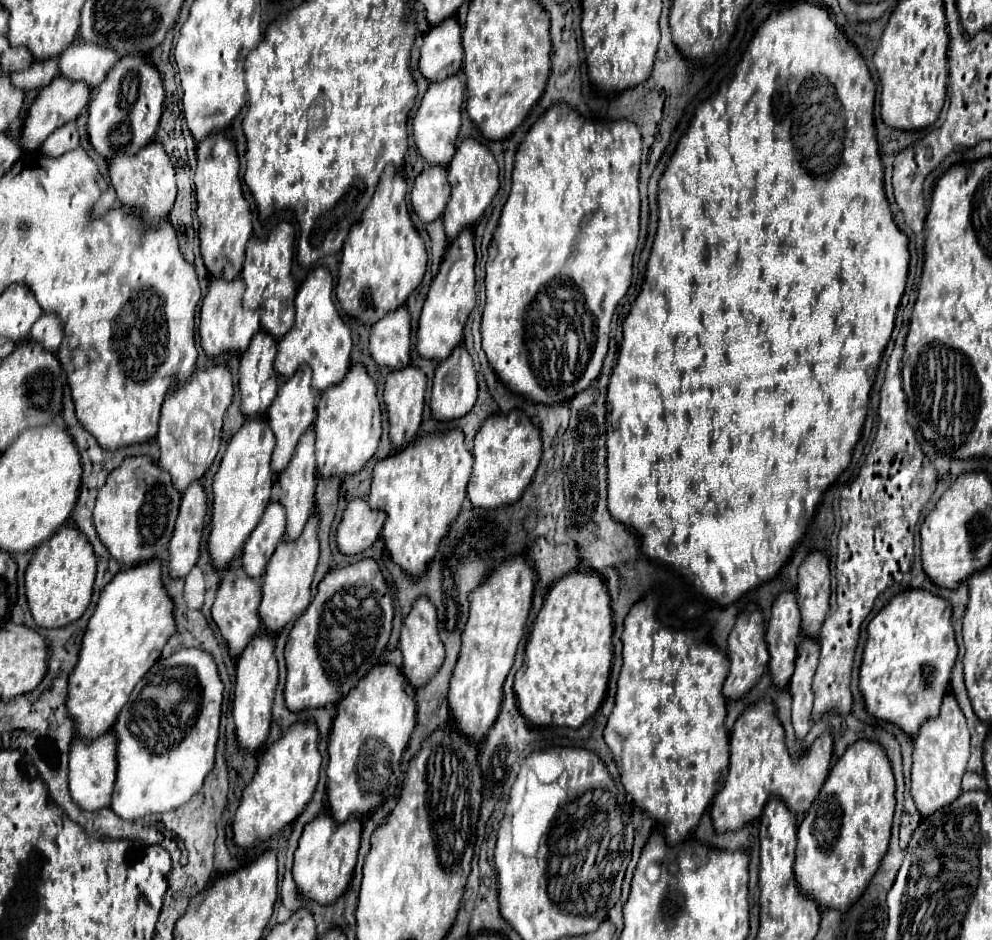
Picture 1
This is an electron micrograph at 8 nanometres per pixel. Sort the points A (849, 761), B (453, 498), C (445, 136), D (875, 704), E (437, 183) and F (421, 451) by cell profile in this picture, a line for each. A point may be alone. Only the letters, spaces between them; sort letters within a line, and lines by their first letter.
A
B F
C
D
E

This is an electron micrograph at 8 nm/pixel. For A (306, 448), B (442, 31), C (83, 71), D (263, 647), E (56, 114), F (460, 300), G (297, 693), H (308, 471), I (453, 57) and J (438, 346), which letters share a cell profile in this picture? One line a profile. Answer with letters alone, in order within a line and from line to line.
A H
B I
C
D
E
F J
G

